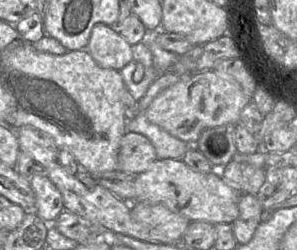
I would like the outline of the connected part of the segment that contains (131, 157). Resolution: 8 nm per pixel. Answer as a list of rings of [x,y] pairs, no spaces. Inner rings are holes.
[[[126,132],[119,145],[118,170],[138,175],[146,171],[157,159],[151,141],[140,133]]]

